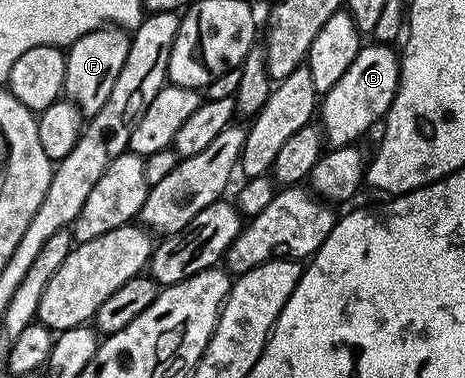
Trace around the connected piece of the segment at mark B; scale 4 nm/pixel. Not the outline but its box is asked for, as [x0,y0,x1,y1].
[320,42,400,148]

